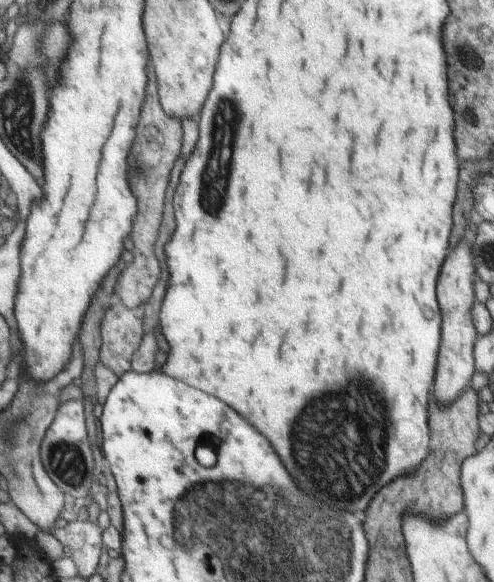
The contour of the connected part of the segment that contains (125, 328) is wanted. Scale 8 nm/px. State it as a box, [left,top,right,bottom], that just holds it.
[99,302,142,377]

